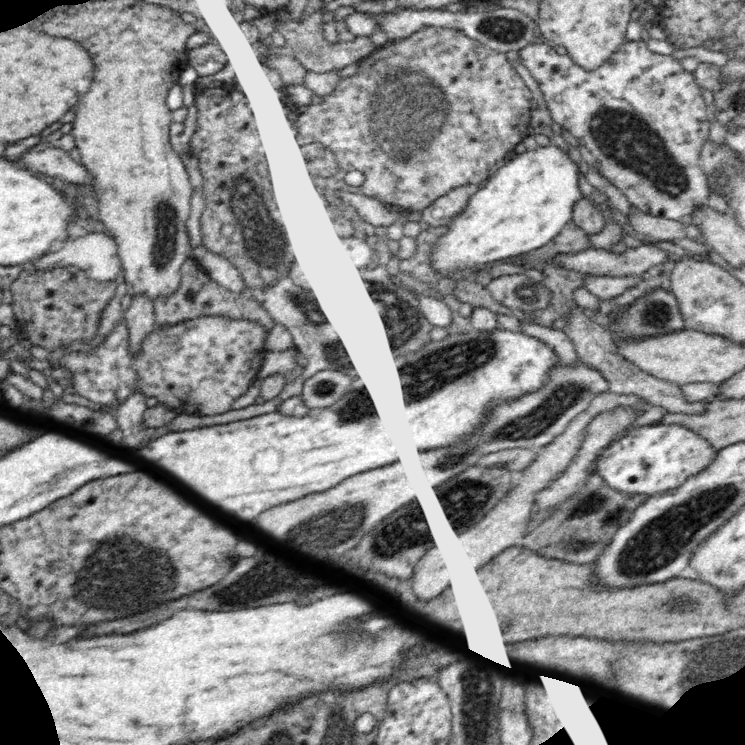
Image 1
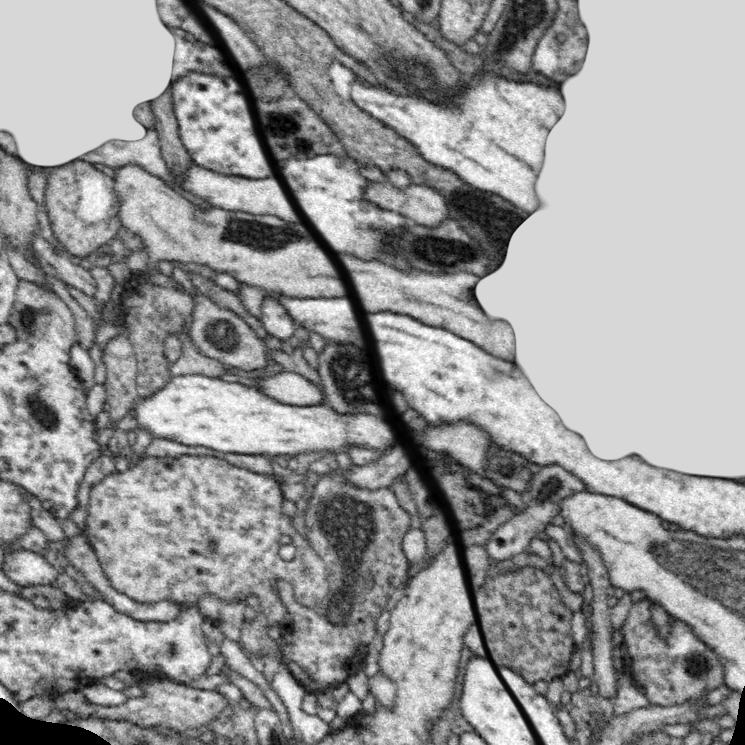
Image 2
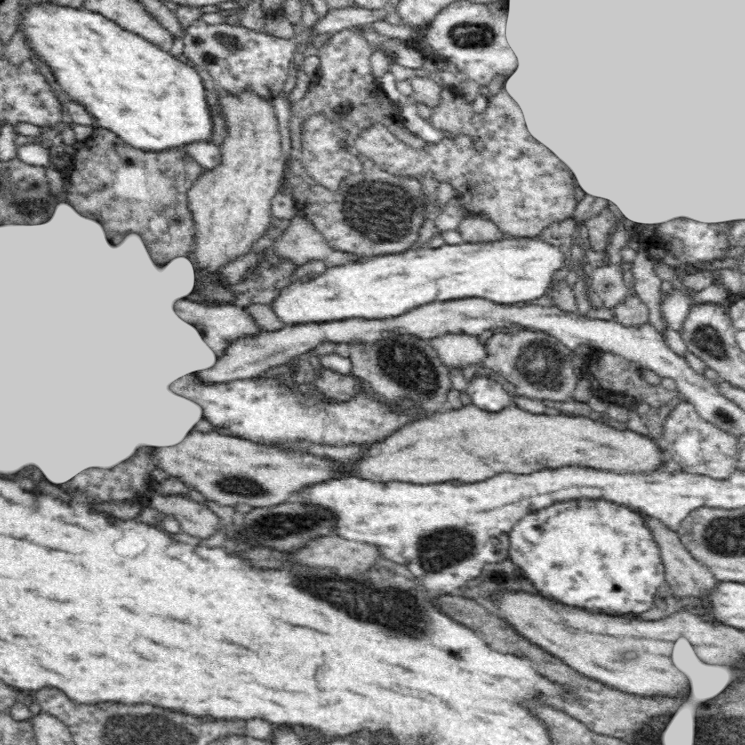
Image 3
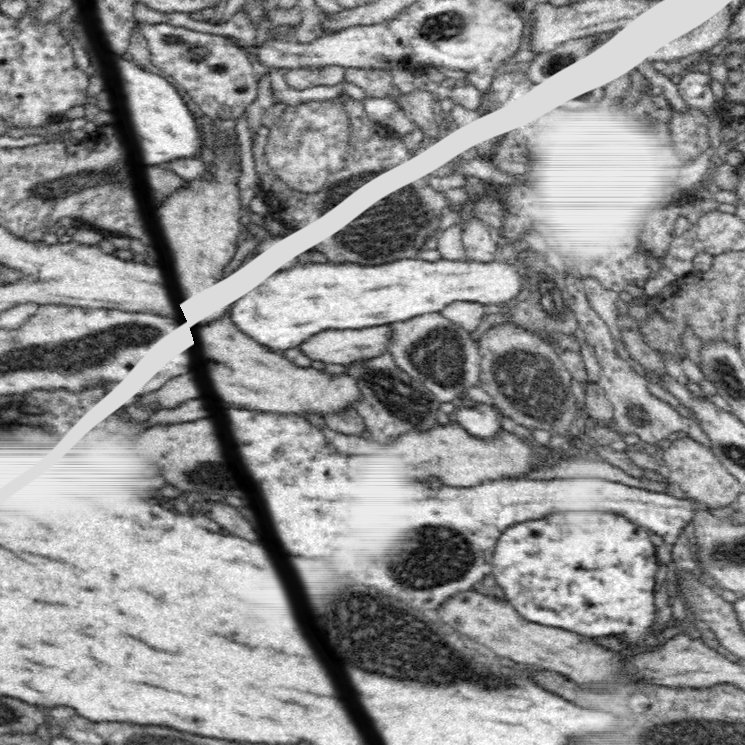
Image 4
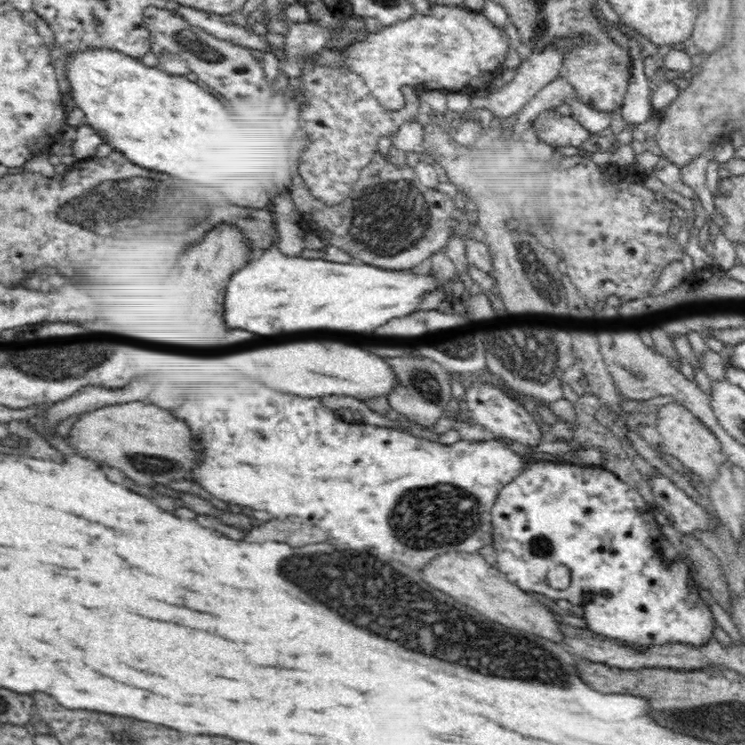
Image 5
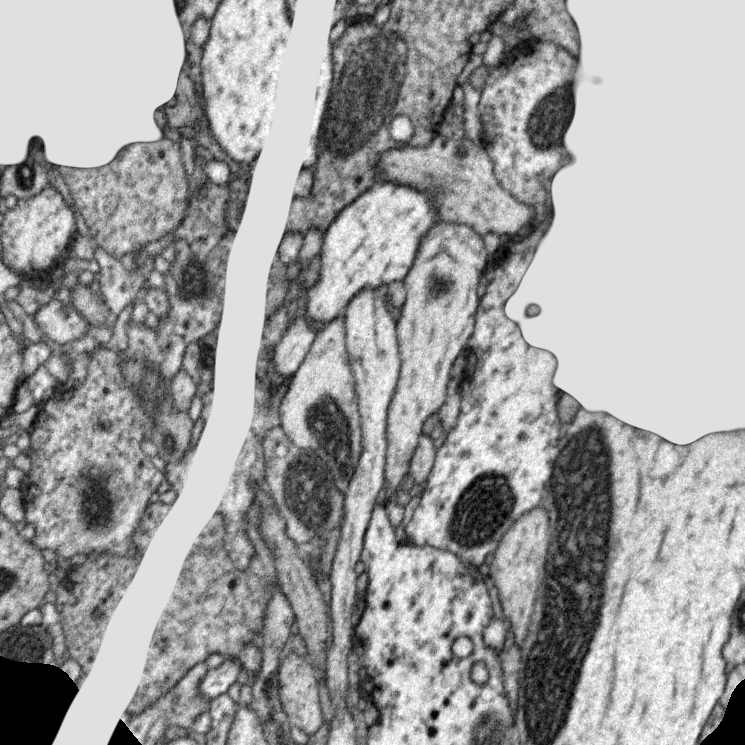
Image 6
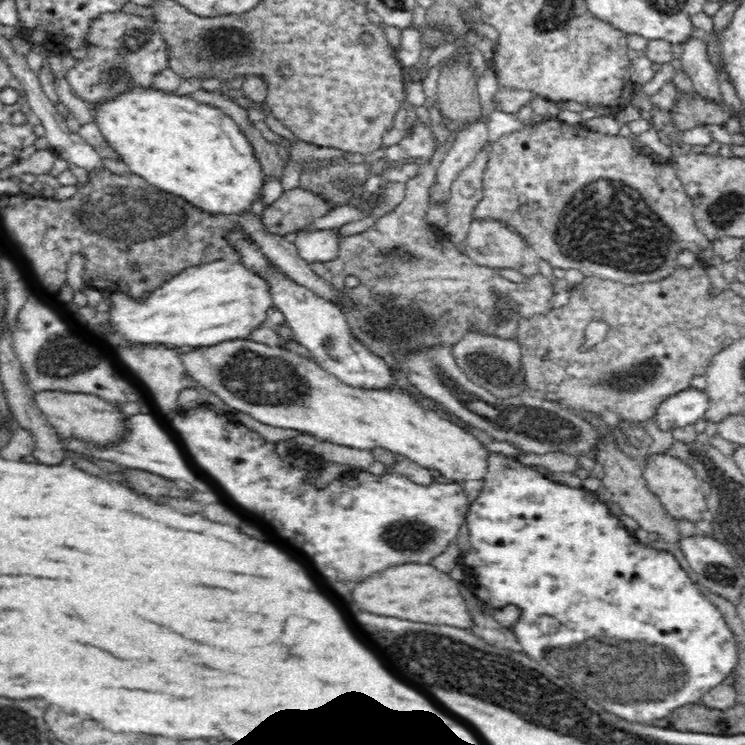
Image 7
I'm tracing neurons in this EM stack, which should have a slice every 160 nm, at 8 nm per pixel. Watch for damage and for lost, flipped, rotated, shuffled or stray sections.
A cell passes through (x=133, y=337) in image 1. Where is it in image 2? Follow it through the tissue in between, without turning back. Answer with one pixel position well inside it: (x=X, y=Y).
(x=553, y=484)

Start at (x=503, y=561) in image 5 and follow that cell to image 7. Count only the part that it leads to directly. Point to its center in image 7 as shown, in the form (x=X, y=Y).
(x=632, y=631)

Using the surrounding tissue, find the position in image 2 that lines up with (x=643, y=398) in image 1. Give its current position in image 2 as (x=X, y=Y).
(x=200, y=182)

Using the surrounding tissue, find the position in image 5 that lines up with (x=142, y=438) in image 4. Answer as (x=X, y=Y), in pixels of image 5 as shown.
(x=114, y=429)

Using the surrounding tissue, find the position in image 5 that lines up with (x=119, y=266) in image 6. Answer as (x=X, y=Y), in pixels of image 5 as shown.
(x=419, y=135)

